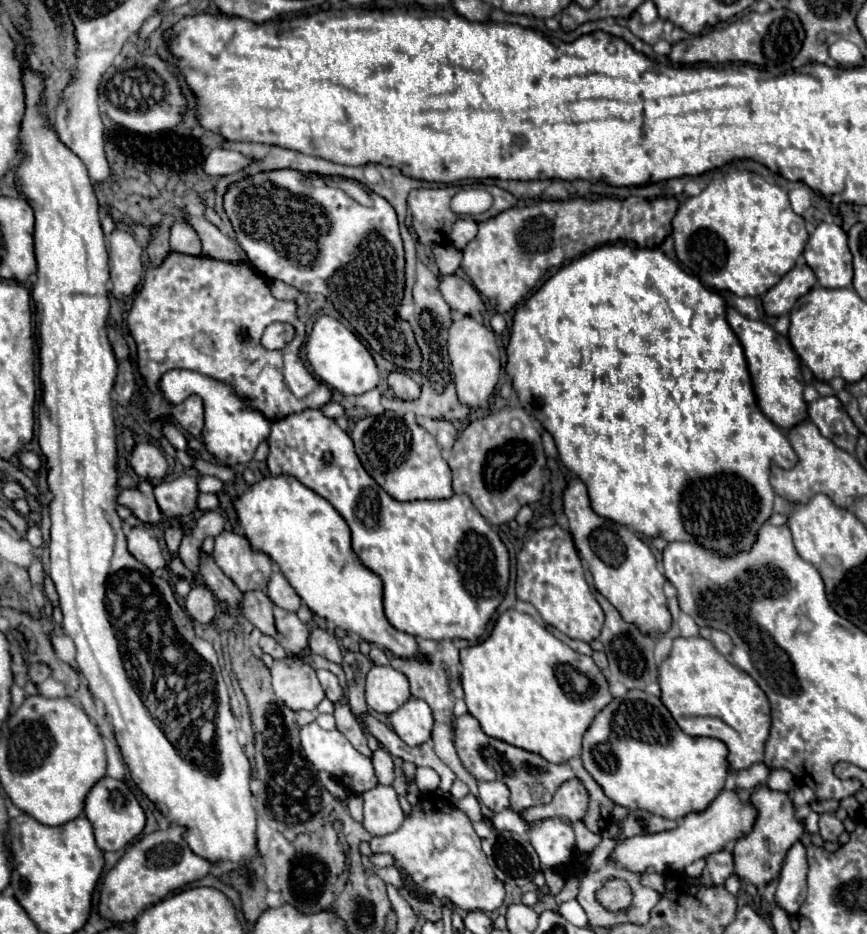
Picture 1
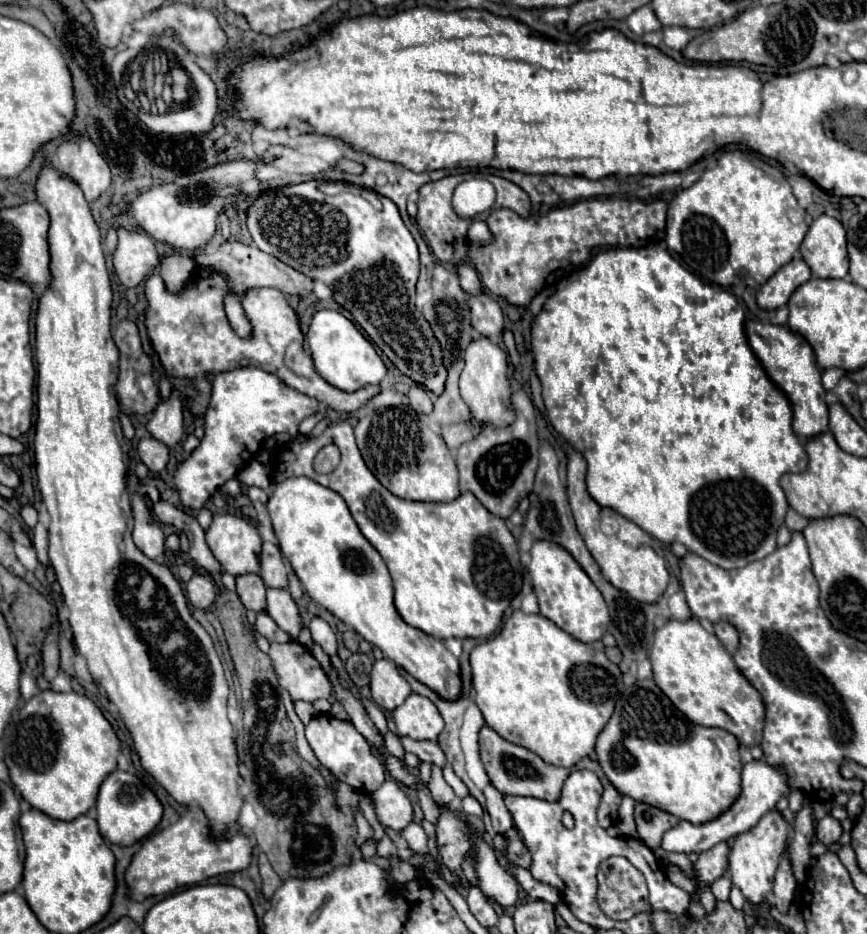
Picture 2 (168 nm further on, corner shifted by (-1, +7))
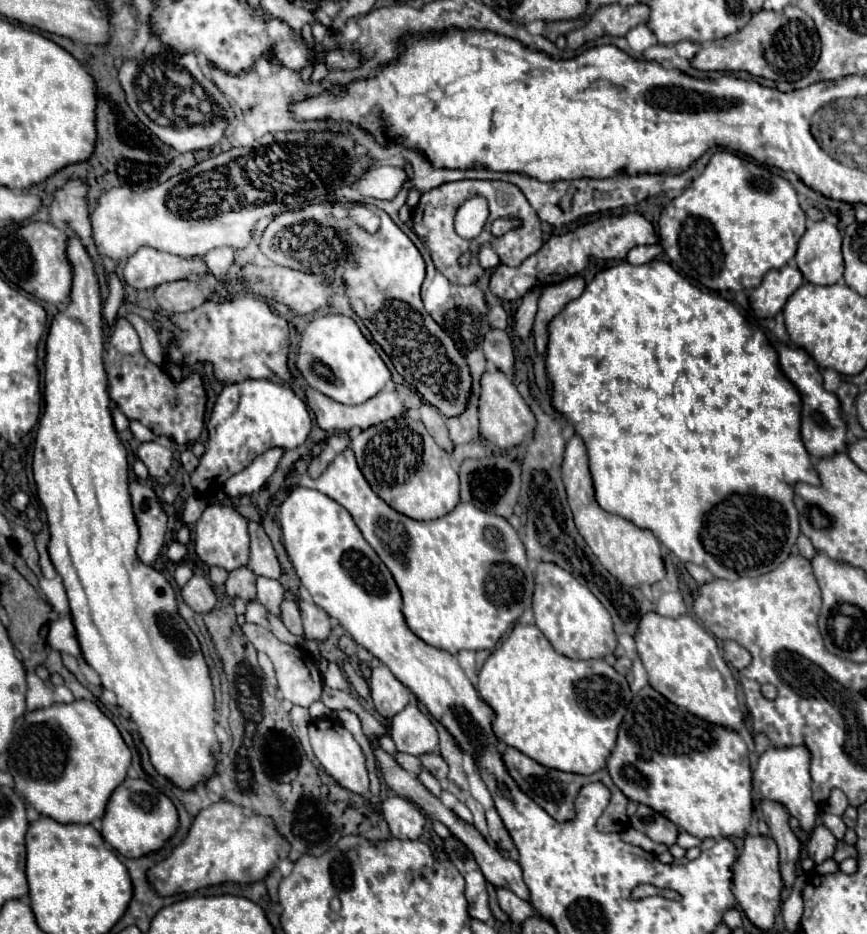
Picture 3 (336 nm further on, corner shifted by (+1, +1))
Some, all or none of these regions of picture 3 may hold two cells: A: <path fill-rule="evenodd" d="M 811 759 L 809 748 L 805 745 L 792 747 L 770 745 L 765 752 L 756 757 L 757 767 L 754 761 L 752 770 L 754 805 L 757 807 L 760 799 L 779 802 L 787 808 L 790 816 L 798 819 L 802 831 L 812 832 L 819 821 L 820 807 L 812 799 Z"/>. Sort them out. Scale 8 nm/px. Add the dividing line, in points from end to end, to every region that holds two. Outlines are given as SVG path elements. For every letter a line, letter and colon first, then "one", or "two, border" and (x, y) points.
A: one

